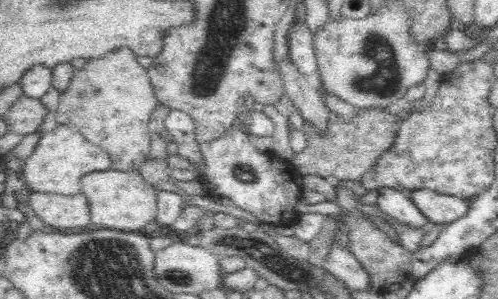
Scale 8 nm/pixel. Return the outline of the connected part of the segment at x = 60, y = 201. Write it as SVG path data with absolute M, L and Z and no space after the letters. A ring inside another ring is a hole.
M29 191L25 199L36 217L40 217L46 225L55 230L63 231L67 228L85 228L92 225L89 204L82 193L64 196Z

